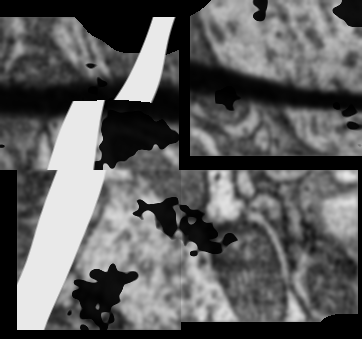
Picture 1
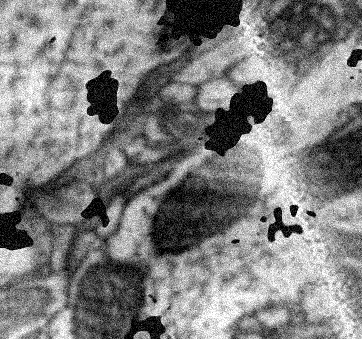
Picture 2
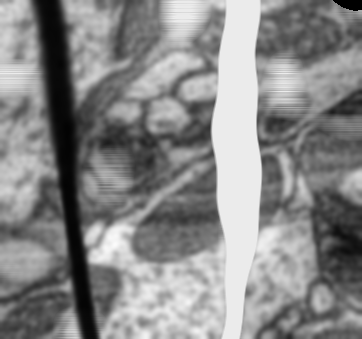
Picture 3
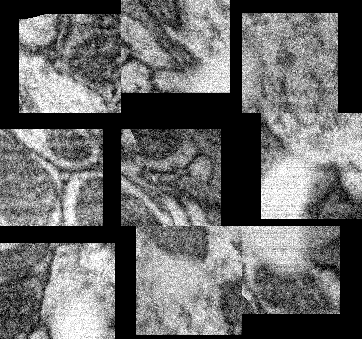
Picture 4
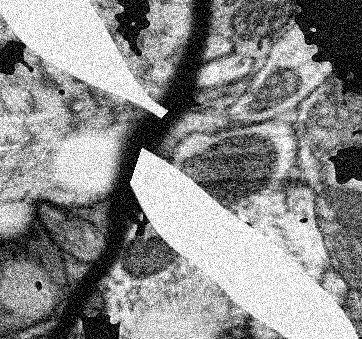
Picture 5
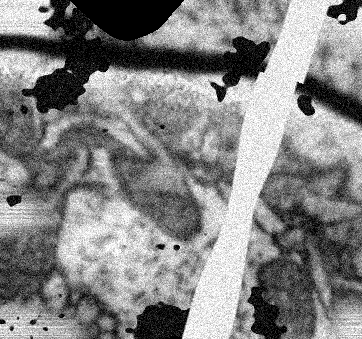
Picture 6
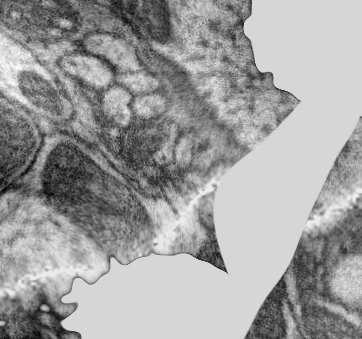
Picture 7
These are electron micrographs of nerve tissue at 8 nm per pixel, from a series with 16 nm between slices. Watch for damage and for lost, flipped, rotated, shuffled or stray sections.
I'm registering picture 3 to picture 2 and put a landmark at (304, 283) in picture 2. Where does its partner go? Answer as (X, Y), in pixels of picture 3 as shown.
(313, 281)

